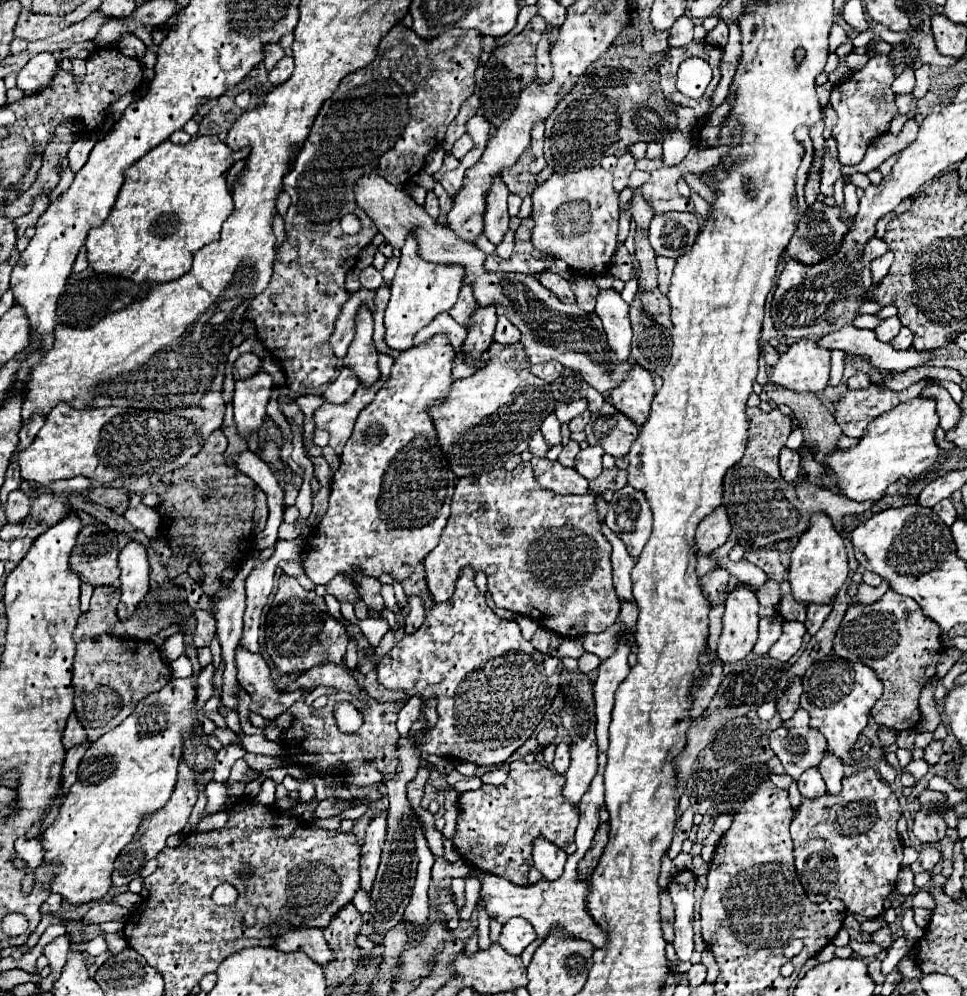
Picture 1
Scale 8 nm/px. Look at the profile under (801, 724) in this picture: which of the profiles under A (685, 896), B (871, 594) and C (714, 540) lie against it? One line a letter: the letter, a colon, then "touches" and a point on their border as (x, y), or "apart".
A: apart
B: apart
C: apart

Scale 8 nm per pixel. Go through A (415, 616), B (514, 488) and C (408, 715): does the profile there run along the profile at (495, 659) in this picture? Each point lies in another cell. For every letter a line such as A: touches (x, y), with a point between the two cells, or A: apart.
A: touches (419, 626)
B: touches (455, 582)
C: touches (418, 696)

